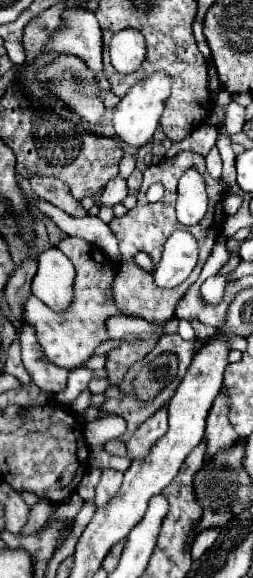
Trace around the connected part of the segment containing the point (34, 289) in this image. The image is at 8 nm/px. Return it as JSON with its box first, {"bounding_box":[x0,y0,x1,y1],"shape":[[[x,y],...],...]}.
{"bounding_box":[31,247,75,311],"shape":[[[57,247],[39,255],[39,267],[31,283],[31,293],[55,311],[65,311],[71,303],[75,269],[69,257]]]}

